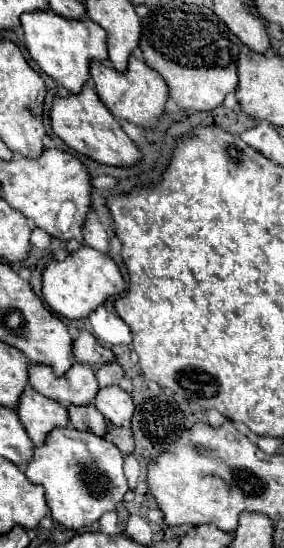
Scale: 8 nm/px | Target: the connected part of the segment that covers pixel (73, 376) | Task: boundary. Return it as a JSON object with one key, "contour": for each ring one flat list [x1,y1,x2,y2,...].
{"contour":[[78,364,68,370,64,376,54,376,48,366,30,366,30,386,44,394,46,398,52,398,62,404,74,404,74,406,86,406,92,404,100,386,96,382,96,374,92,366]]}

